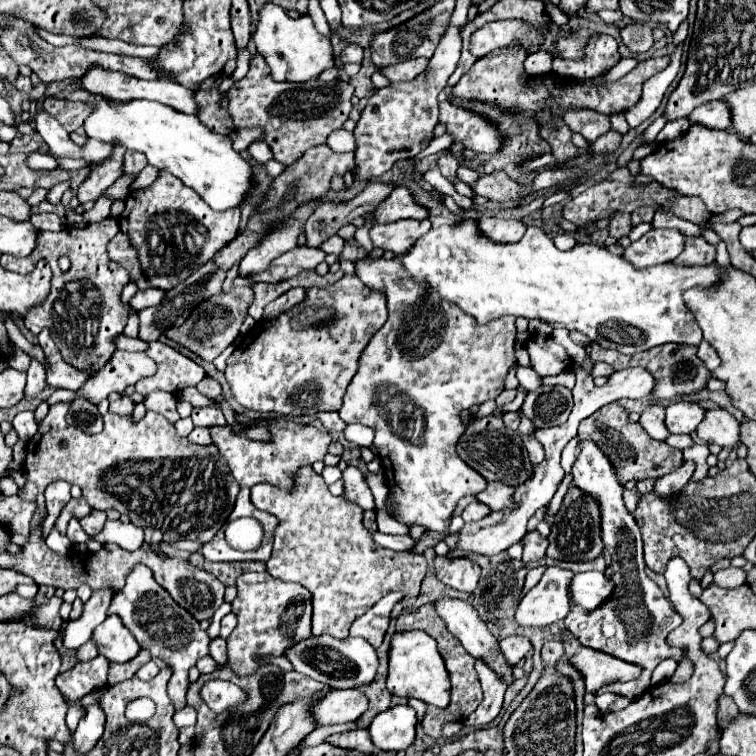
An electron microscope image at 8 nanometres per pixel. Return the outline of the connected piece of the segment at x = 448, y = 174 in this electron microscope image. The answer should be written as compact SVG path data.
M443 154L443 156L439 156L437 164L439 164L439 168L441 168L441 172L443 172L443 176L445 176L447 180L453 182L453 180L457 178L459 162L455 160L455 156L451 156L451 154Z

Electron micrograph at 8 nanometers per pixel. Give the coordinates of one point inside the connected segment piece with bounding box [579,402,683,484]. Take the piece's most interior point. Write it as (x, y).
(632, 451)

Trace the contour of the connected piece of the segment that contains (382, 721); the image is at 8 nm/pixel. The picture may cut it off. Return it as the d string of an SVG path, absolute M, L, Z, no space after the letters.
M395 706L377 714L367 730L377 748L399 752L415 742L415 726L415 710L411 706Z

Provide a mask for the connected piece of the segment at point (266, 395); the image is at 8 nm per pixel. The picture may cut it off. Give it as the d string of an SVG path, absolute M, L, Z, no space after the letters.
M355 274L343 276L329 288L307 288L303 302L273 320L257 322L229 356L225 376L235 400L247 410L275 412L279 416L315 416L317 412L339 410L343 394L359 368L361 352L385 320L385 294L365 286Z

